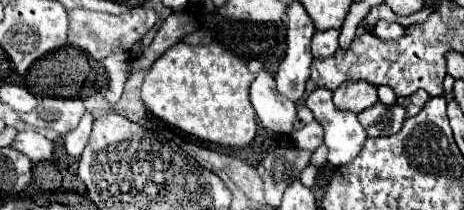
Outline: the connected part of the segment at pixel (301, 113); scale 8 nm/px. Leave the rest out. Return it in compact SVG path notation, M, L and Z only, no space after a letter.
M306 95L296 103L296 109L298 109L298 117L296 117L296 121L294 121L294 127L298 129L298 127L302 127L304 125L308 125L310 121L314 121L314 115L307 107L304 107L304 99L306 99Z

